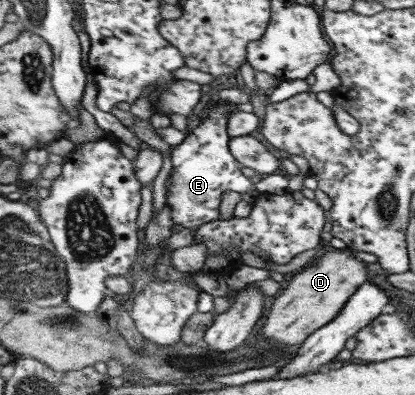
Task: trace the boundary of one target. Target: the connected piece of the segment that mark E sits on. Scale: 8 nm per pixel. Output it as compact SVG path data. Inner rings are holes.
M229 104L214 105L207 118L185 134L179 145L171 148L171 172L165 180L165 207L171 209L171 221L181 227L196 228L198 225L220 219L219 203L224 191L247 193L255 191L249 178L243 176L240 165L228 150L230 138L225 131Z

